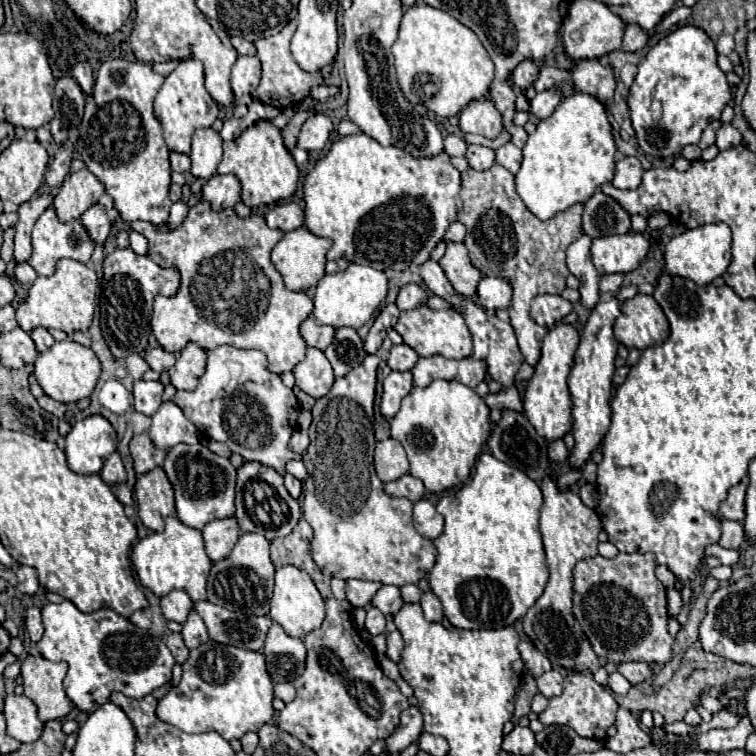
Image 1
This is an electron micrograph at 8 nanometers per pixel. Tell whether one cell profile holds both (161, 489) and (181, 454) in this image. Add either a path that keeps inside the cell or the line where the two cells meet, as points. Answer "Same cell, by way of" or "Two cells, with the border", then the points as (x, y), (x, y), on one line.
Two cells, with the border (162, 467), (174, 490), (175, 508), (177, 509), (176, 517)

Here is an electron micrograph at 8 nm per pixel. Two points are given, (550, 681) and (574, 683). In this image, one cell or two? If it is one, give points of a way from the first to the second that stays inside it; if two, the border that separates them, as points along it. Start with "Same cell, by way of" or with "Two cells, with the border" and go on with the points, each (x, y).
Two cells, with the border (549, 699), (554, 698), (555, 696), (560, 696), (563, 693), (565, 674)

